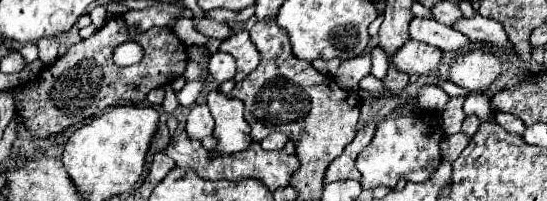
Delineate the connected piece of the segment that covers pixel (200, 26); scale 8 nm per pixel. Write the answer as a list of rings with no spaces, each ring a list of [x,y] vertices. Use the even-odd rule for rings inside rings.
[[[200,20],[200,22],[194,22],[196,30],[202,32],[204,36],[208,38],[218,38],[218,40],[224,40],[228,36],[232,36],[232,28],[228,24],[220,24],[220,22],[214,22],[214,20]]]

